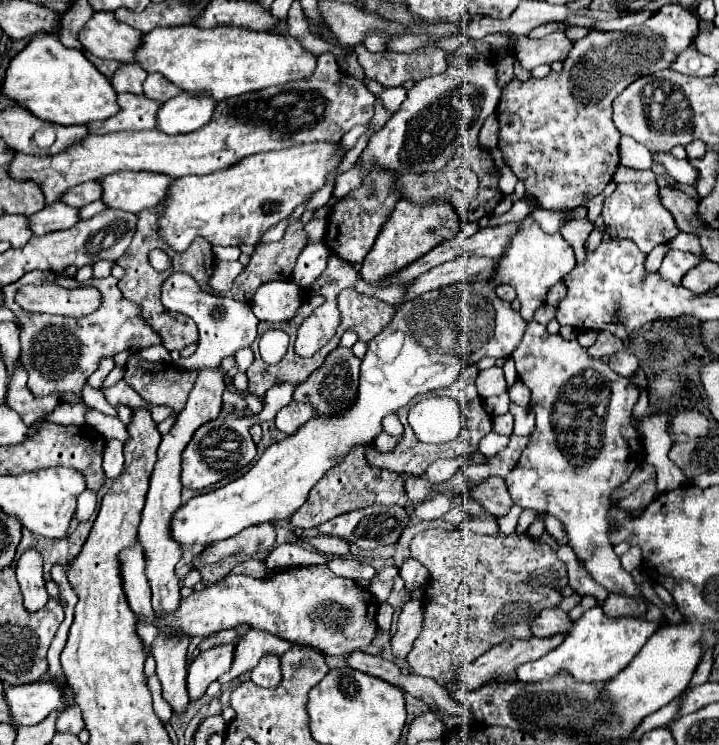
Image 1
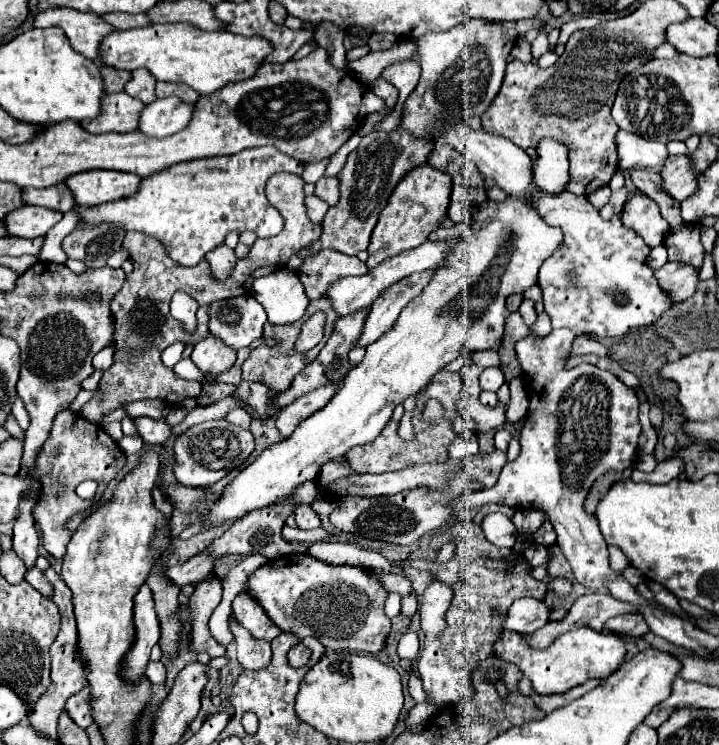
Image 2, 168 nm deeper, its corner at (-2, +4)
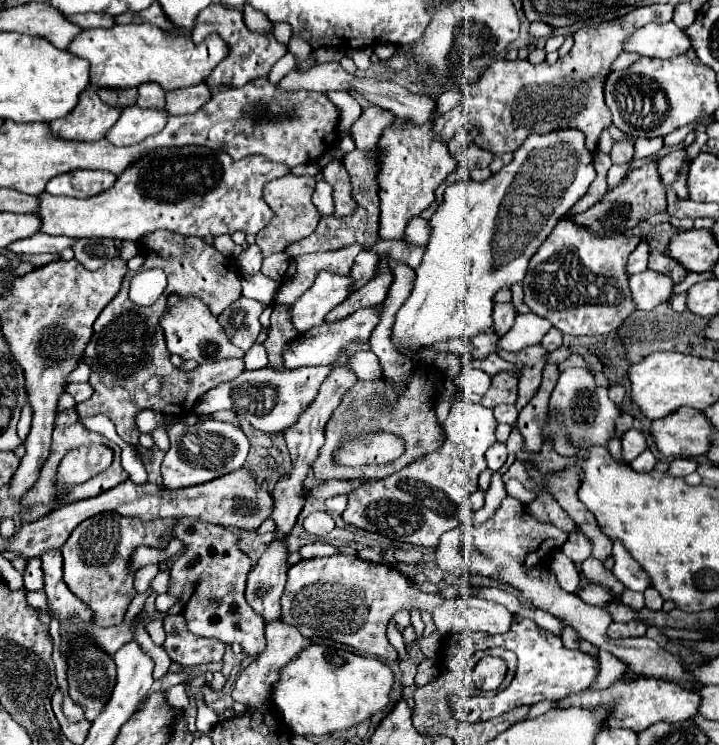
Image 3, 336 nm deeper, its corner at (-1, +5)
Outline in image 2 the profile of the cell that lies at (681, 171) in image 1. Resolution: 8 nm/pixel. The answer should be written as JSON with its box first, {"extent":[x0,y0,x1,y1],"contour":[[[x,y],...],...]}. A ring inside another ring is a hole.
{"extent":[616,130,668,170],"contour":[[[618,130],[616,134],[616,152],[622,170],[632,168],[658,168],[666,162],[668,150],[666,144],[656,140],[644,140],[632,132]]]}

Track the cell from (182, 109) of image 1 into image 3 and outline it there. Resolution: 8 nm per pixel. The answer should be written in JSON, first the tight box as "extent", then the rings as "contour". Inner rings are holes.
{"extent":[107,107,169,147],"contour":[[[125,107],[123,115],[119,117],[119,123],[115,123],[115,127],[111,127],[111,131],[107,133],[107,139],[111,143],[117,143],[117,147],[141,143],[143,139],[161,133],[167,125],[167,119],[169,113],[157,107]]]}

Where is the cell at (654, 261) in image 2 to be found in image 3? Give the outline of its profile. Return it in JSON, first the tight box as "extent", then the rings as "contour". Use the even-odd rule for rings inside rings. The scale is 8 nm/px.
{"extent":[627,239,649,275],"contour":[[[643,239],[639,247],[631,253],[631,259],[627,263],[627,273],[633,275],[633,273],[643,273],[647,269],[649,269],[649,243]]]}

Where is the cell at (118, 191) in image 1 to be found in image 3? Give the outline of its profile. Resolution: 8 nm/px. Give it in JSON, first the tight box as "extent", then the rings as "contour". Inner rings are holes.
{"extent":[45,169,117,197],"contour":[[[79,169],[69,171],[59,177],[53,177],[45,191],[51,195],[67,195],[67,197],[93,197],[101,191],[107,191],[115,185],[117,177],[109,171],[91,171],[91,169]]]}

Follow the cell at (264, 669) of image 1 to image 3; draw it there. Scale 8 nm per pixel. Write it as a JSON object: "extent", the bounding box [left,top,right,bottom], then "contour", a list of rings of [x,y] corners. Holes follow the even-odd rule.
{"extent":[171,519,265,657],"contour":[[[177,519],[175,535],[181,541],[185,541],[183,555],[177,557],[177,561],[171,567],[171,595],[179,597],[179,603],[183,605],[183,615],[187,619],[189,629],[199,637],[213,637],[223,643],[239,643],[243,647],[243,653],[247,657],[257,657],[265,649],[265,623],[251,611],[247,605],[243,591],[245,591],[245,579],[247,571],[251,571],[249,557],[237,547],[237,537],[227,531],[221,525],[207,525],[199,523],[197,519]]]}

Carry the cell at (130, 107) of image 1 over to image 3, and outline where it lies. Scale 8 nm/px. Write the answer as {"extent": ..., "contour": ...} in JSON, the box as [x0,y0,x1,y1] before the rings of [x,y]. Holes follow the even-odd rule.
{"extent":[51,89,121,141],"contour":[[[87,89],[79,95],[79,107],[75,107],[67,117],[51,121],[51,129],[55,129],[63,139],[99,141],[117,123],[121,113],[121,107],[103,103],[93,89]]]}

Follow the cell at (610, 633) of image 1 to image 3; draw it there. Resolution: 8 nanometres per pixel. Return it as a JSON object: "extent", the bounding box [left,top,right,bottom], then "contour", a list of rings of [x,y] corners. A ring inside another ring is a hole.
{"extent":[451,619,599,723],"contour":[[[517,619],[507,633],[493,635],[491,643],[517,653],[517,673],[511,685],[505,691],[499,691],[495,697],[469,697],[467,701],[451,703],[455,717],[467,723],[495,719],[509,709],[515,709],[521,705],[535,705],[543,699],[563,699],[571,693],[587,689],[599,675],[597,655],[589,655],[581,649],[565,649],[559,635],[537,627],[537,623],[529,619]]]}

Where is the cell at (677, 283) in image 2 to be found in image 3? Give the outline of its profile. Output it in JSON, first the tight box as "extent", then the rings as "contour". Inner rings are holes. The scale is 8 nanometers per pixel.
{"extent":[629,269,675,311],"contour":[[[653,269],[631,275],[629,283],[631,283],[631,291],[635,295],[637,309],[645,309],[645,311],[651,311],[657,305],[667,303],[673,295],[673,287],[675,287],[675,283],[669,275],[653,271]]]}

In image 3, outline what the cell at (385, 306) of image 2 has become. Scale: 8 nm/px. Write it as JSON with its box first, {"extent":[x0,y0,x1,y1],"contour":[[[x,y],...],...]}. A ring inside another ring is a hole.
{"extent":[283,305,383,369],"contour":[[[383,305],[367,307],[367,309],[355,311],[351,317],[347,317],[339,323],[323,323],[319,327],[309,329],[305,335],[299,335],[299,339],[295,339],[287,345],[287,351],[283,355],[285,367],[297,369],[297,367],[309,367],[309,365],[329,365],[335,359],[339,359],[339,355],[349,347],[349,343],[369,343],[371,333],[375,331],[375,327],[381,321],[381,313],[383,313]]]}

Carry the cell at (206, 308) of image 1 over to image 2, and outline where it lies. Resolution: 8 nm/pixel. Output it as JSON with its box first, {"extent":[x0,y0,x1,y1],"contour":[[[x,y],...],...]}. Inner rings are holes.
{"extent":[210,296,264,350],"contour":[[[246,296],[218,300],[210,306],[212,334],[236,350],[258,340],[262,336],[264,324],[264,308],[256,300],[246,300]]]}

